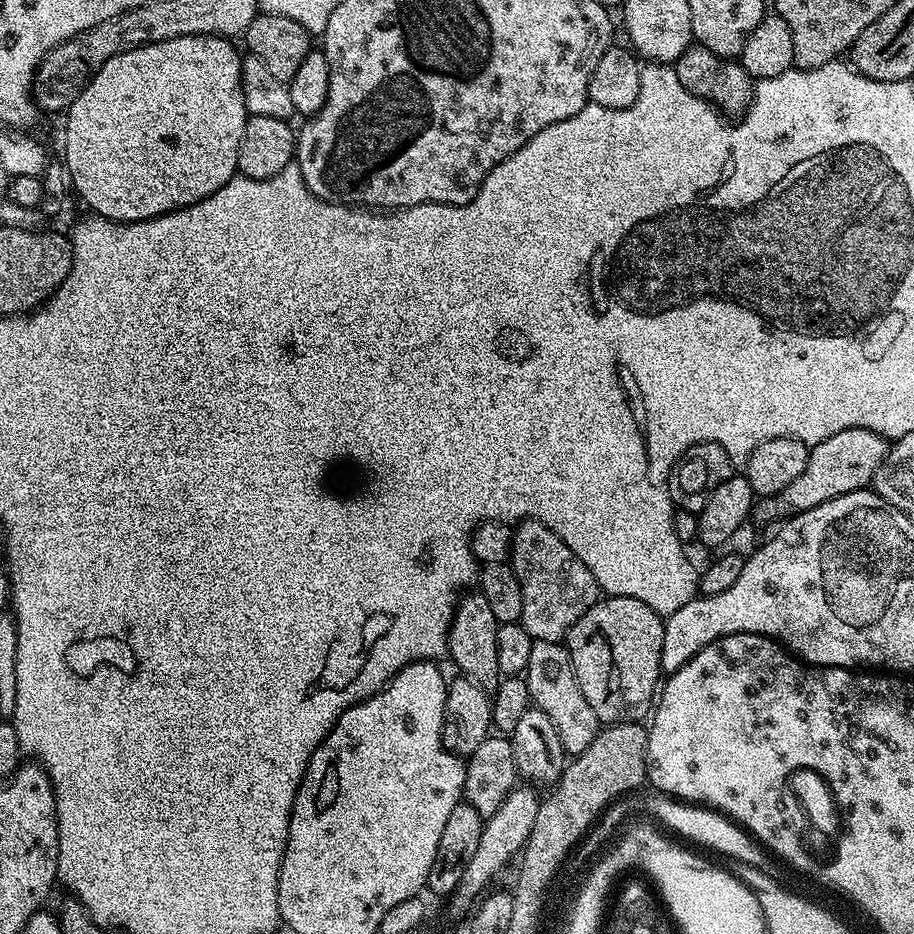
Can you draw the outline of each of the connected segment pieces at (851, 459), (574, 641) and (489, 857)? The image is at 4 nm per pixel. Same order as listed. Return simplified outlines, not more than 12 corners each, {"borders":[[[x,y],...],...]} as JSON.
{"borders":[[[862,427],[809,449],[806,470],[761,499],[754,520],[779,521],[865,489],[888,456]],[[605,595],[566,647],[601,725],[640,722],[664,620]],[[513,788],[485,819],[478,851],[450,898],[462,916],[515,861],[534,830],[541,797]]]}

